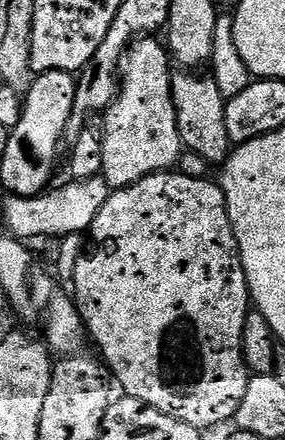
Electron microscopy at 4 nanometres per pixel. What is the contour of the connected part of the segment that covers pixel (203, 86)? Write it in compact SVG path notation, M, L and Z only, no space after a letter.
M176 71L171 77L171 97L177 114L178 133L184 147L200 161L222 162L232 155L233 145L225 127L226 101L212 77L200 79L196 73Z

